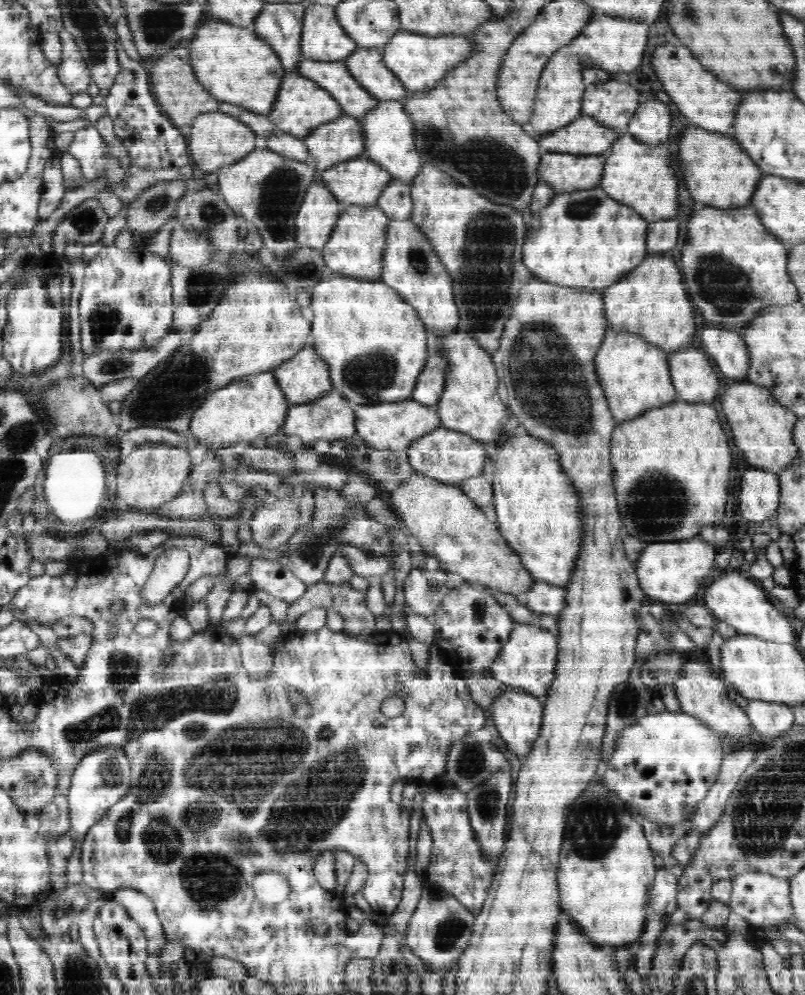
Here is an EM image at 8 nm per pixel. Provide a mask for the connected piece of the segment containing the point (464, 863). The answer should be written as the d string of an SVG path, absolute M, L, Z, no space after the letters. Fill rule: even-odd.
M438 784L436 791L423 797L423 818L430 829L433 840L432 857L423 873L425 881L437 884L459 900L476 916L488 896L497 864L485 860L477 844L467 811L467 794L458 788L448 788Z

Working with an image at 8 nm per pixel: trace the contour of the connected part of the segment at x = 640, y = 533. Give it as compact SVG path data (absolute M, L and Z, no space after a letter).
M676 402L648 410L628 424L616 424L611 438L611 463L624 536L633 536L648 545L679 541L698 536L702 528L724 518L732 454L718 410L710 404Z

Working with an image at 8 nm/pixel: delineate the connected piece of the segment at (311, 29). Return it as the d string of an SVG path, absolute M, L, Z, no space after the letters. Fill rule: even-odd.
M306 4L300 51L304 59L344 61L359 46L336 18L335 7Z

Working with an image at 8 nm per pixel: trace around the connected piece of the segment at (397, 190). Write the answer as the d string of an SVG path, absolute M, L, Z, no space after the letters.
M393 179L380 194L376 205L392 219L409 219L412 214L410 182Z

